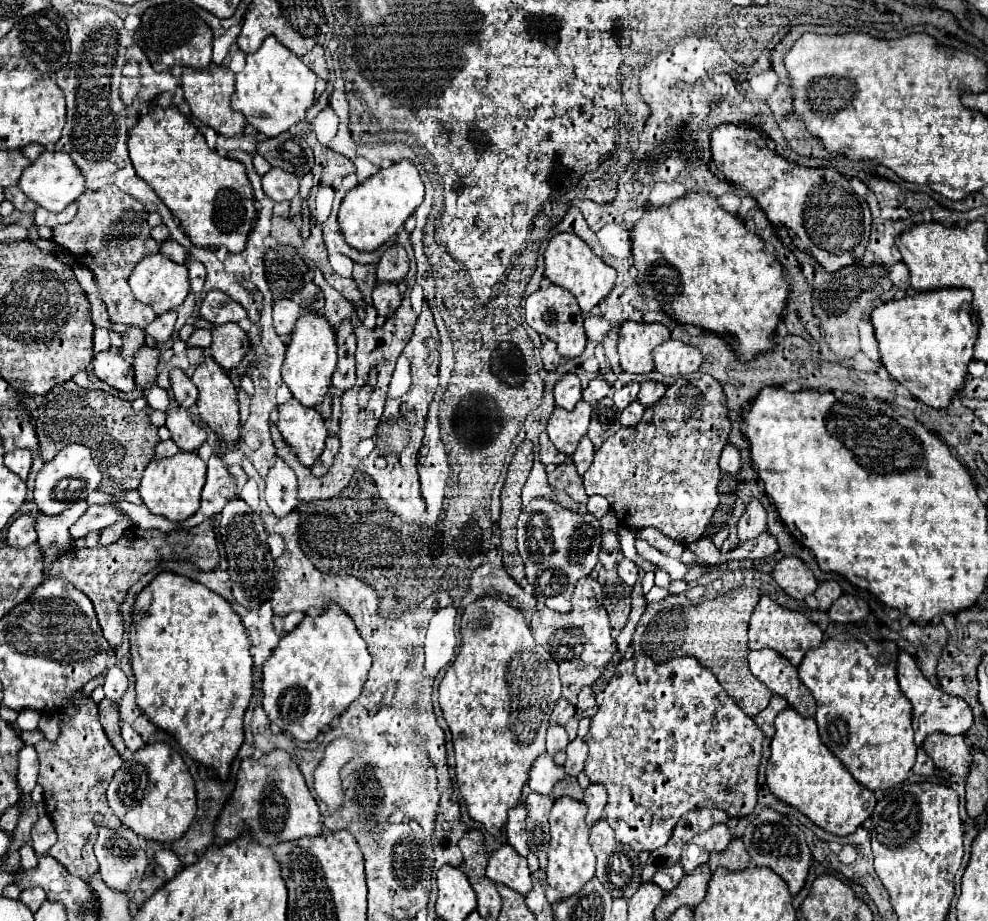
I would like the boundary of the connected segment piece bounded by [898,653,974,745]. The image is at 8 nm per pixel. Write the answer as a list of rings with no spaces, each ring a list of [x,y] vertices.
[[[900,653],[898,657],[898,681],[900,681],[900,689],[902,693],[912,701],[914,713],[912,713],[912,723],[914,723],[914,733],[916,733],[916,745],[922,745],[922,741],[930,735],[930,733],[946,733],[946,735],[964,735],[972,723],[972,709],[966,705],[966,701],[942,693],[942,689],[934,687],[920,671],[920,667],[916,665],[914,657],[908,653]]]

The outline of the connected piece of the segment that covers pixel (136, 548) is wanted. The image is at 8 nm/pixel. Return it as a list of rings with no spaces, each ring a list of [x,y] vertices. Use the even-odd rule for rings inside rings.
[[[204,521],[190,531],[144,531],[140,527],[130,527],[124,535],[110,543],[110,545],[96,545],[96,547],[82,547],[70,549],[62,553],[48,569],[50,579],[64,579],[72,583],[76,589],[88,595],[94,603],[102,633],[112,647],[122,643],[122,617],[118,613],[118,603],[124,599],[128,587],[136,583],[144,573],[158,567],[162,561],[190,561],[202,571],[210,571],[218,565],[218,551],[216,551],[216,535],[212,529],[212,521]]]

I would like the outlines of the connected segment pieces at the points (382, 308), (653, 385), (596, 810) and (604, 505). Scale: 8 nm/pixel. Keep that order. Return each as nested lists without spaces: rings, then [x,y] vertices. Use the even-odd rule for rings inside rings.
[[[380,281],[380,283],[374,287],[374,291],[372,291],[372,301],[374,301],[374,307],[376,307],[376,311],[378,311],[380,315],[390,317],[390,315],[398,309],[398,305],[400,305],[400,301],[402,301],[402,297],[400,297],[400,293],[398,293],[398,285],[396,285],[396,283]]]
[[[646,381],[640,385],[640,393],[638,393],[638,401],[644,405],[644,407],[650,407],[654,405],[666,391],[666,385],[664,383],[658,383],[658,381]]]
[[[590,783],[586,789],[584,789],[584,799],[582,799],[586,805],[588,805],[588,815],[586,815],[586,823],[592,825],[594,821],[598,821],[604,813],[604,805],[606,805],[606,789],[598,783]]]
[[[590,495],[590,497],[588,497],[586,507],[588,507],[588,513],[592,513],[594,517],[598,517],[598,519],[600,519],[600,517],[608,511],[608,501],[606,501],[606,499],[602,499],[600,495]]]

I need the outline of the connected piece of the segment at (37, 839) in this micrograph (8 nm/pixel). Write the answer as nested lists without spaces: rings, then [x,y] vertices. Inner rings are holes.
[[[48,815],[40,817],[32,827],[32,847],[36,855],[44,855],[56,843],[56,831]]]

